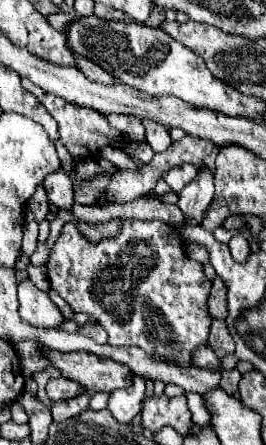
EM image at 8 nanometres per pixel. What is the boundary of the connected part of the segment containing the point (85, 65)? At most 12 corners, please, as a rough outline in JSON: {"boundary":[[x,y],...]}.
{"boundary":[[75,54],[75,64],[89,80],[113,84],[109,72],[89,58]]}

